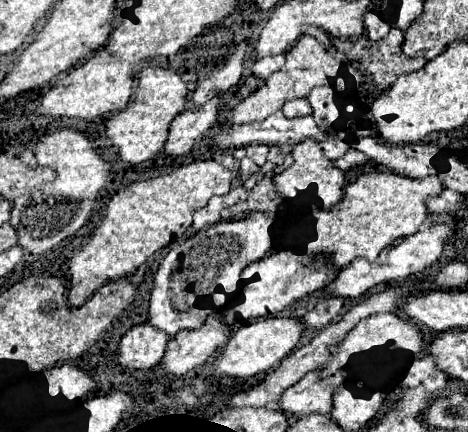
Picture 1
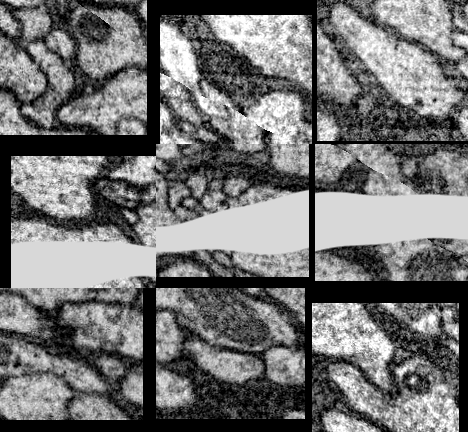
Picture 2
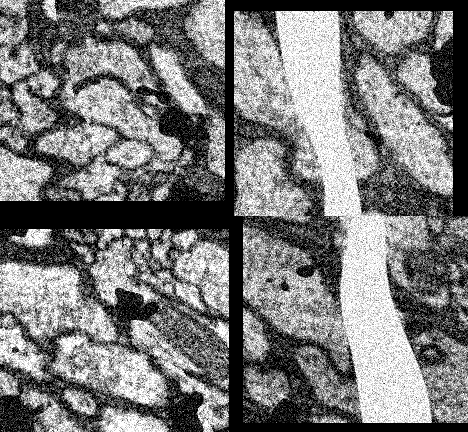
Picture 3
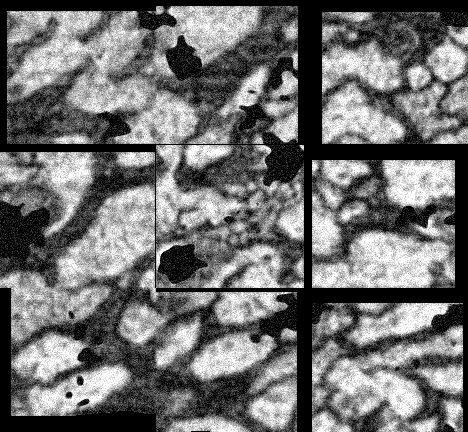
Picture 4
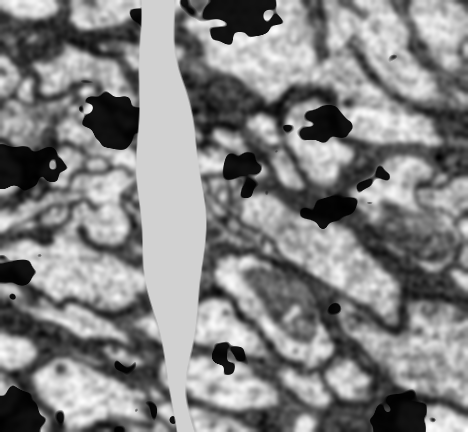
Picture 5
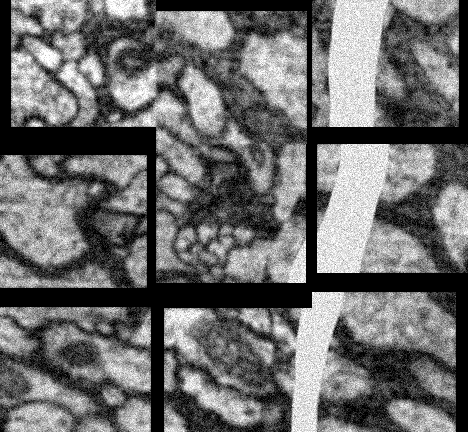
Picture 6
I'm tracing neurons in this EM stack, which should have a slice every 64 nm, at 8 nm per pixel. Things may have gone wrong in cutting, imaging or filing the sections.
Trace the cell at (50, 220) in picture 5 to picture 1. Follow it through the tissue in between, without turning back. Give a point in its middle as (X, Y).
(333, 148)

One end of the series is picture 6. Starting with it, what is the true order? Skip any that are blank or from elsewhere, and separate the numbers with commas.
6, 2, 3, 4, 1, 5

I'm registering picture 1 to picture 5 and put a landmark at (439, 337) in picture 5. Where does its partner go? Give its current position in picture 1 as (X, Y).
(30, 314)

